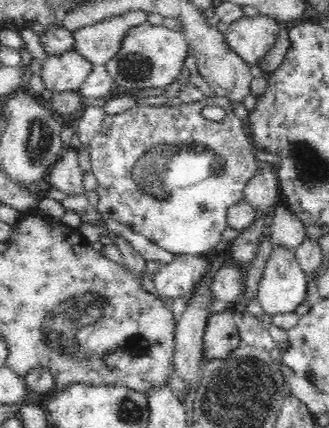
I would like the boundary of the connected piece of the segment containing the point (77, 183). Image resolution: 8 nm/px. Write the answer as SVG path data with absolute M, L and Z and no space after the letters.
M66 148L51 169L49 181L53 187L65 194L85 195L87 191L85 181L83 181L85 174L86 171L79 165L77 150L75 148Z

